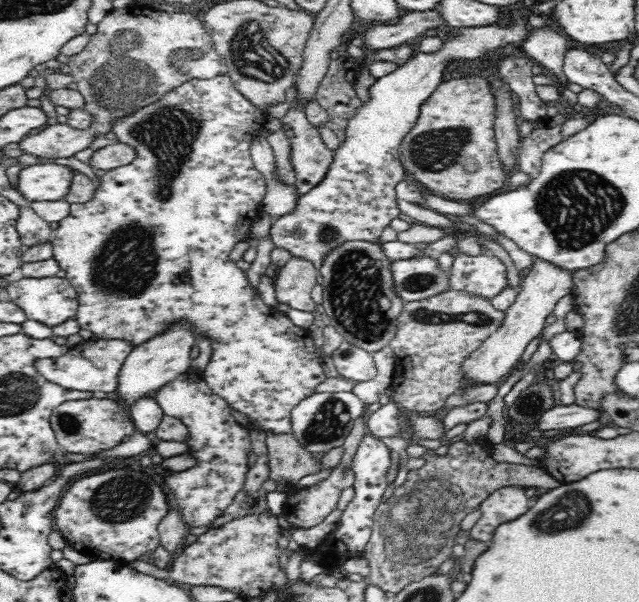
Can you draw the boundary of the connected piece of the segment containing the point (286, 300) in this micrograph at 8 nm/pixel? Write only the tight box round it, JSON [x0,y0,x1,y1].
[275,257,319,312]

